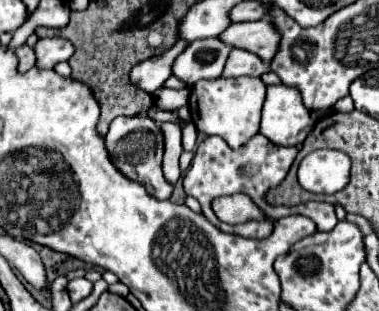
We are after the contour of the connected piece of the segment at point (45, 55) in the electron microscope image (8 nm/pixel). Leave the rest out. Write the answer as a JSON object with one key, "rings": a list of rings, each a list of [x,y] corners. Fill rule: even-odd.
{"rings":[[[41,38],[35,44],[37,54],[37,68],[53,68],[61,60],[69,60],[75,48],[65,38]]]}

